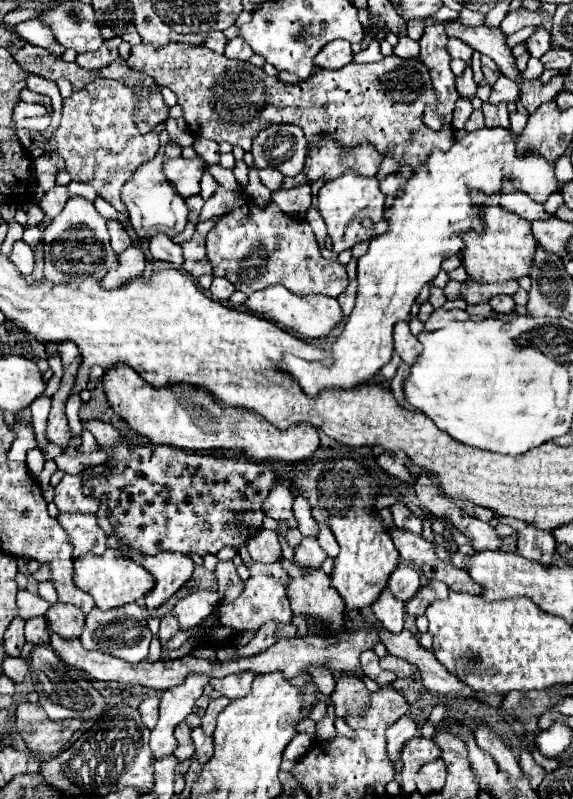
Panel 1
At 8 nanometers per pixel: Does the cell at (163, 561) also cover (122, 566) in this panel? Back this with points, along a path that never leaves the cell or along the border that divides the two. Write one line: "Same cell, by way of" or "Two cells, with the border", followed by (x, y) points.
Two cells, with the border (128, 555), (128, 557), (141, 564), (146, 571), (149, 571), (150, 575), (154, 578), (154, 588), (152, 591), (147, 592), (147, 595), (142, 600)

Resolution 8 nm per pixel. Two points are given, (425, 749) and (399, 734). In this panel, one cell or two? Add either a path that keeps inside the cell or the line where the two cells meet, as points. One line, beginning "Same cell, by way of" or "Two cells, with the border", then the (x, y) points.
Two cells, with the border (398, 777), (403, 769), (403, 763), (400, 761), (402, 749), (405, 747), (405, 744), (409, 742), (409, 740), (412, 740), (413, 738), (419, 736)

